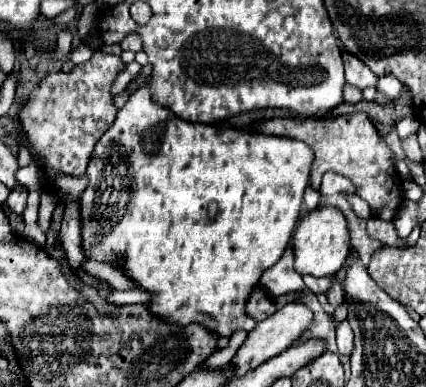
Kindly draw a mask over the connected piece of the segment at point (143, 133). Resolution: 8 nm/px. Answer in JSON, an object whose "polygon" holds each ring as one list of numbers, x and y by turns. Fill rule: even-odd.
{"polygon":[[143,85,137,93,133,93,129,97,129,101,117,111,115,123,111,125,111,129,105,131,105,135,99,139,99,143,93,149,91,161,87,165,87,187,79,197,79,211,81,211,81,247,83,247,83,255,85,259,95,259,95,261,103,261,109,263,115,269,121,269,139,289,151,293,151,315,159,315,163,319,171,319,171,323,203,323,203,327,207,327,211,333,215,333,217,337,229,337,235,333,237,327,237,319,241,315,247,315,245,305,247,299,251,295,251,291,255,289,255,285,259,283,263,271,267,271,271,265,275,265,283,251,289,245,291,239,291,231,297,225,297,219,301,215,301,203,303,203,303,193,309,185,309,169,311,169,311,161,313,161,313,151,309,145,289,139,289,137,271,137,271,135,259,135,259,133,251,133,251,131,241,131,241,129,223,129,223,127,213,127,213,125,205,125,205,123,191,123,191,121,183,121,177,115,171,115,171,111,167,111,165,107,159,107,157,103,153,103,149,99,147,93,147,85],[119,171,127,171,127,177,131,181,131,201,129,201,129,209,127,213,121,217,119,215],[215,201,219,205,217,217,213,221,207,219,207,205]]}

